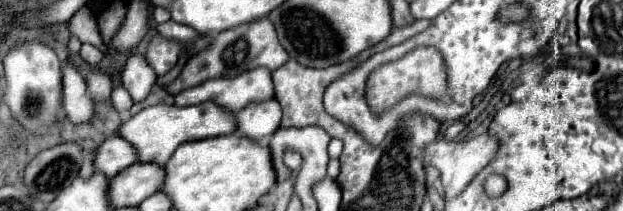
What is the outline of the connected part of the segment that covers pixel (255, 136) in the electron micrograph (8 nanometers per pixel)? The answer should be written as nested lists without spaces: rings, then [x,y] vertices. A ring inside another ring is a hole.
[[[267,100],[265,104],[251,104],[245,112],[237,112],[235,116],[237,132],[253,142],[263,142],[273,136],[281,126],[281,106],[277,100]]]

